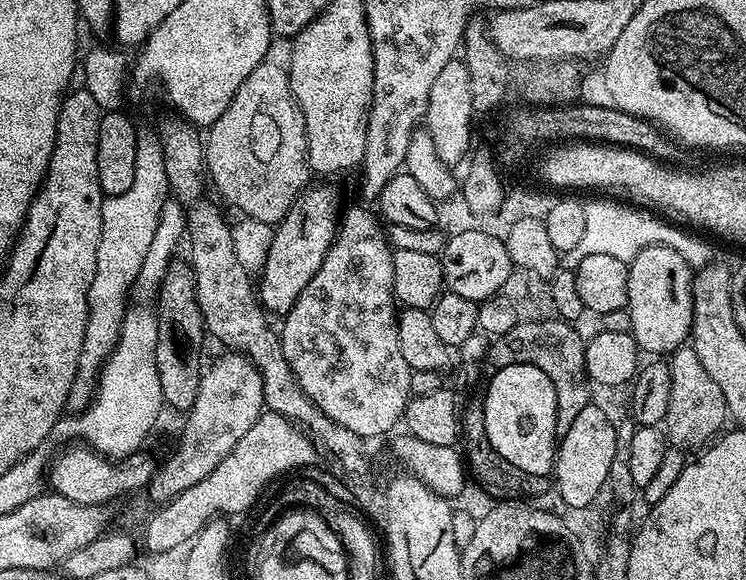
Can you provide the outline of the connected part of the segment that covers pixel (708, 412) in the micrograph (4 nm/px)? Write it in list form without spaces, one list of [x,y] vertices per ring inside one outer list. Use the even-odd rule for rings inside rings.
[[[691,346],[677,348],[671,353],[667,366],[670,374],[670,410],[666,410],[663,427],[671,447],[678,448],[685,454],[692,454],[721,435],[725,427],[724,420],[729,419],[726,398],[714,378],[706,374],[698,354],[694,354]]]

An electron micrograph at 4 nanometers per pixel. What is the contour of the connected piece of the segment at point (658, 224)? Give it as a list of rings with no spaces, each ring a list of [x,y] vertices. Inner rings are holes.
[[[615,199],[608,200],[588,200],[584,206],[586,214],[586,234],[578,241],[575,255],[577,257],[586,254],[611,254],[613,258],[622,258],[625,262],[630,262],[646,246],[661,244],[670,246],[670,250],[678,250],[682,258],[686,258],[693,266],[703,266],[709,263],[708,248],[700,240],[695,240],[692,236],[687,236],[683,232],[683,227],[661,218],[648,210],[641,210],[639,207],[629,206],[624,202],[617,202]]]

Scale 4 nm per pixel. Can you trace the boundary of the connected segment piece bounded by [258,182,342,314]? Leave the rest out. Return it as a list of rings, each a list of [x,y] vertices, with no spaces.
[[[316,183],[297,196],[289,212],[275,225],[269,254],[264,269],[258,276],[260,305],[269,314],[286,314],[291,310],[298,294],[302,294],[302,290],[306,290],[306,285],[310,283],[310,278],[318,274],[318,266],[322,266],[332,241],[336,239],[342,219],[340,196],[328,185],[331,183]]]

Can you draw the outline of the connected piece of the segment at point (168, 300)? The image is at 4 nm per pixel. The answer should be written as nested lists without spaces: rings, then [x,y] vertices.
[[[176,258],[168,265],[154,307],[158,318],[158,342],[154,358],[158,366],[158,382],[162,385],[162,398],[169,409],[177,408],[180,414],[186,414],[194,406],[194,398],[198,398],[202,375],[200,355],[204,352],[206,341],[202,310],[196,297],[196,279],[187,259]]]

